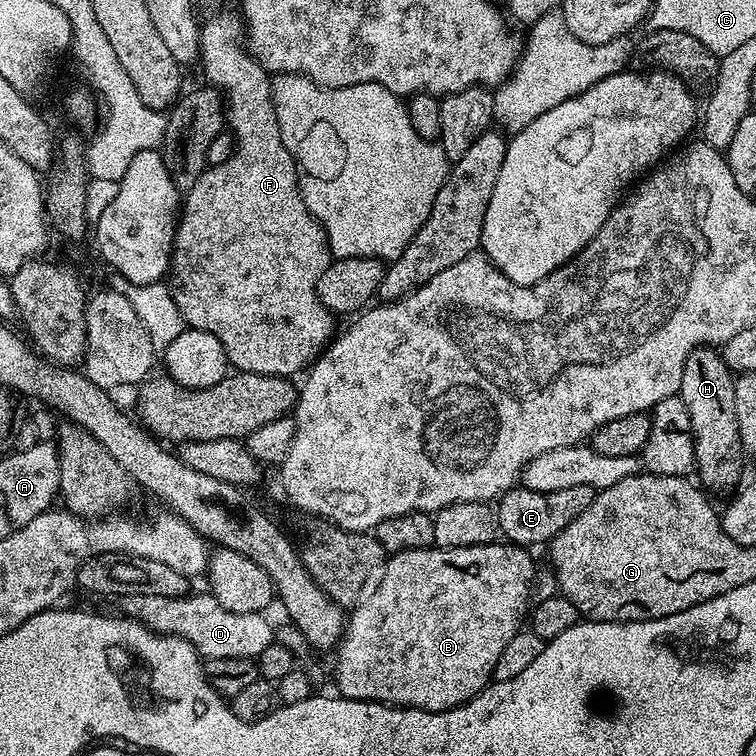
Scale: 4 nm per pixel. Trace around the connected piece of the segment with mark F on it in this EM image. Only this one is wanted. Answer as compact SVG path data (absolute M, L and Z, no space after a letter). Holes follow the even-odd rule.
M235 11L216 12L208 21L200 24L200 58L199 67L204 67L204 76L209 85L220 89L223 99L226 101L226 124L232 133L234 147L230 158L221 164L213 164L205 167L203 174L194 182L192 188L187 189L182 200L182 207L176 226L176 237L172 243L172 263L168 265L166 284L171 289L171 294L178 311L182 314L185 325L189 328L197 328L209 331L221 342L221 348L225 352L227 363L236 372L253 372L263 376L282 376L285 378L295 377L295 372L303 373L315 361L321 352L327 349L333 339L332 332L333 313L316 296L318 278L326 270L326 266L332 263L334 257L328 251L328 239L324 233L324 227L313 218L310 210L306 210L306 202L300 193L298 186L298 174L294 158L290 158L290 150L282 142L282 134L278 126L278 114L272 101L273 77L259 64L246 47L246 36L241 17ZM217 52L220 57L215 60L212 55Z

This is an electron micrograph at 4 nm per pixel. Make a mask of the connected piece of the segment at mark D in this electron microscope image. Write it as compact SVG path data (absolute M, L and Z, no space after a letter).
M207 591L186 596L163 596L153 592L132 592L119 597L119 611L144 624L152 632L180 636L188 640L200 653L204 660L214 658L246 658L256 657L266 650L266 646L274 643L274 630L267 620L267 615L234 614L234 610L226 610L222 602L218 602Z

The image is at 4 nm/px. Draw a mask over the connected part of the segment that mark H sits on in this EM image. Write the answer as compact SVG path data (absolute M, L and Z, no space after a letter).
M715 347L696 348L686 358L678 395L690 414L692 441L696 447L694 472L697 477L700 475L699 483L709 493L731 493L741 483L740 471L744 468L746 453L740 444L738 418L734 414L734 373Z

